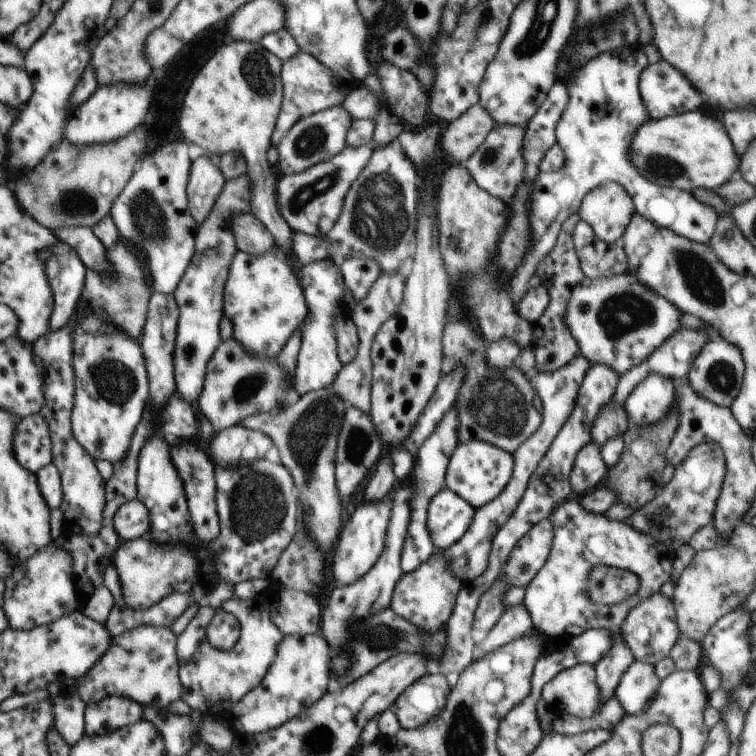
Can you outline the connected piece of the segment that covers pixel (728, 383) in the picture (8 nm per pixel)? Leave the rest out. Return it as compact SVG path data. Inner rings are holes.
M718 334L697 355L691 365L689 386L695 394L720 407L730 407L742 387L745 365L740 350Z

